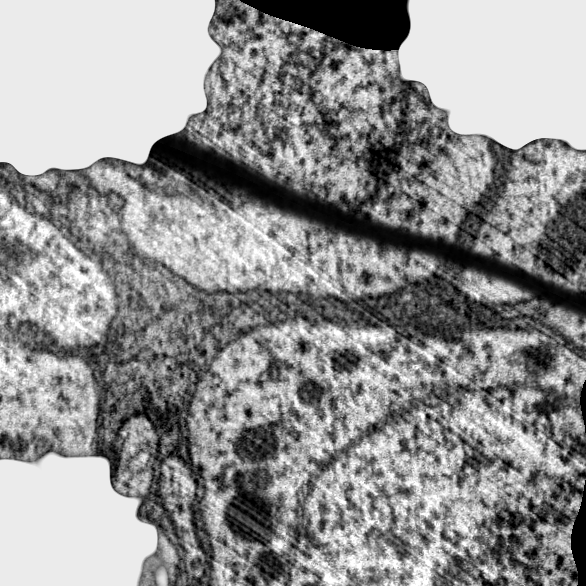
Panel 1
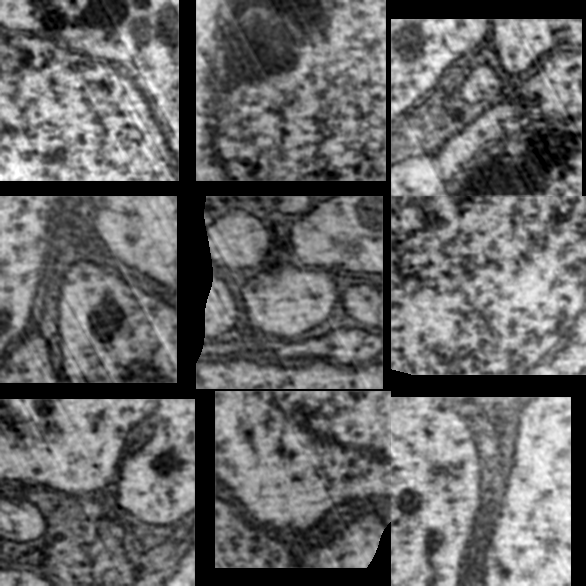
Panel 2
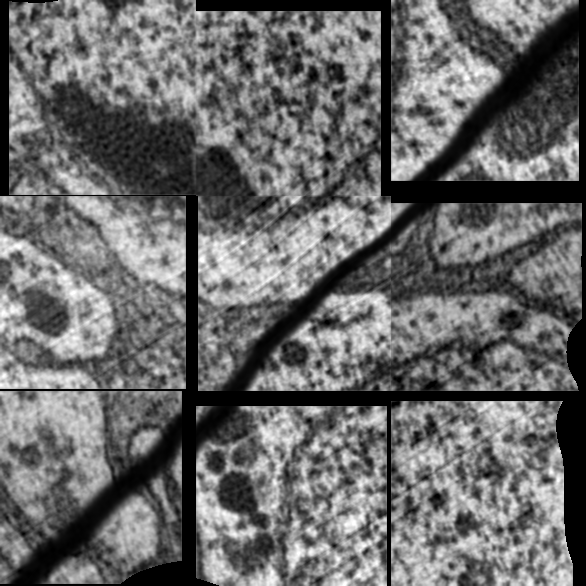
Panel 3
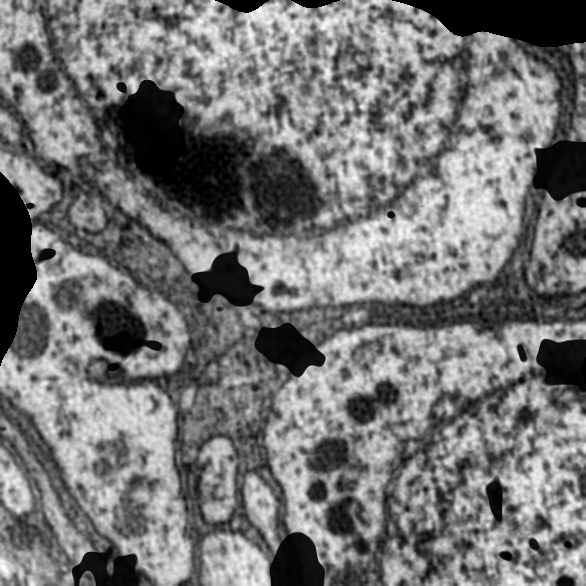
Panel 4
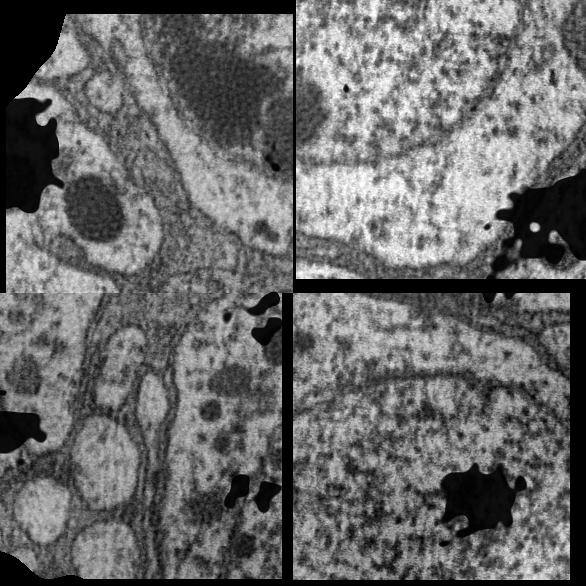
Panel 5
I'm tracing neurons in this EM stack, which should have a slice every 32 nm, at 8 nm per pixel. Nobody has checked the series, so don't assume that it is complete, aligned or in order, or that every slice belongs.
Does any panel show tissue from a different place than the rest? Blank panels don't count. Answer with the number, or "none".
none

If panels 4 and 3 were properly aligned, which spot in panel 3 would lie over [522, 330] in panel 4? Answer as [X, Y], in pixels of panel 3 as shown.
[428, 302]

